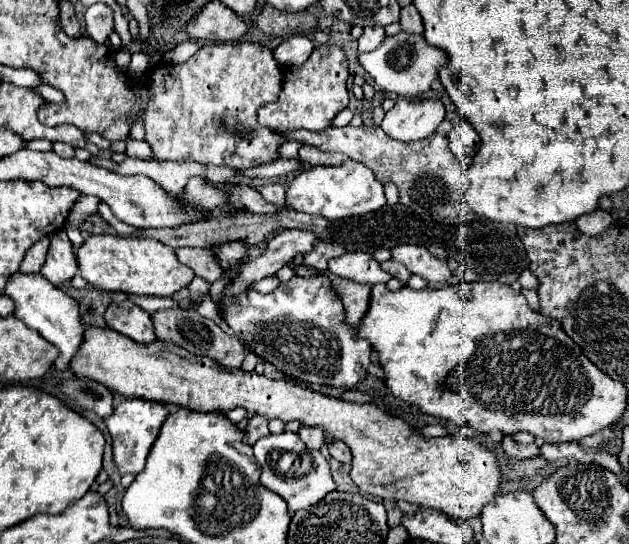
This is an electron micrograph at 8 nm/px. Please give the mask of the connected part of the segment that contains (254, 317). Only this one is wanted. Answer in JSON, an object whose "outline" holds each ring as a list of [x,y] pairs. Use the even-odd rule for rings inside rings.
{"outline":[[[294,276],[288,282],[282,282],[270,294],[258,294],[256,290],[248,290],[238,300],[226,300],[224,322],[242,338],[244,346],[262,356],[266,362],[274,364],[280,372],[294,376],[304,382],[324,384],[324,386],[356,386],[370,366],[372,348],[366,340],[356,340],[354,328],[344,324],[344,308],[338,296],[334,294],[330,280],[326,276],[300,278]]]}

